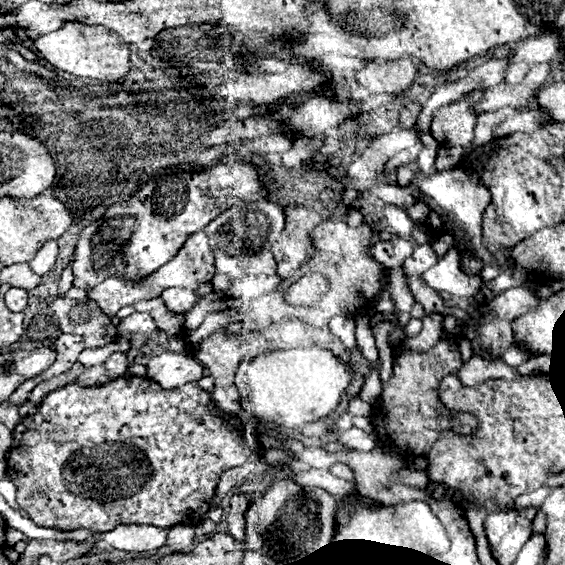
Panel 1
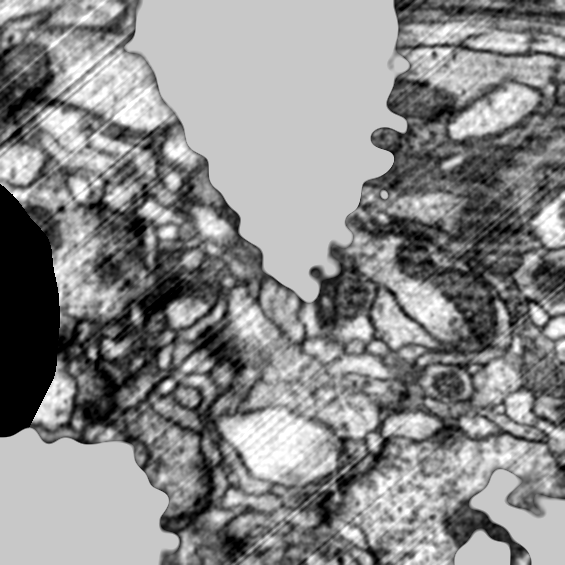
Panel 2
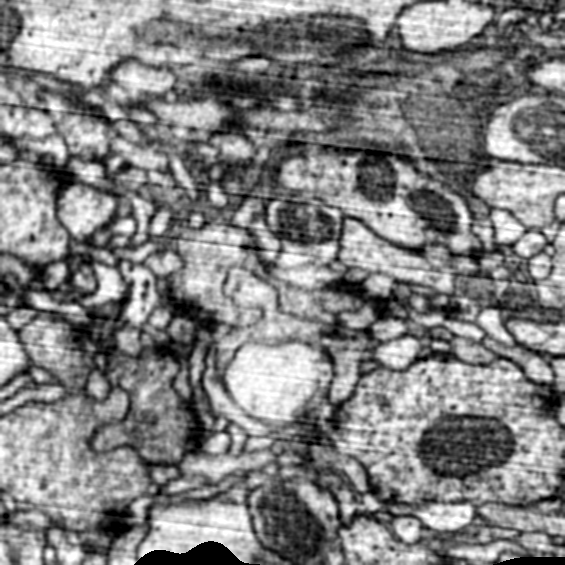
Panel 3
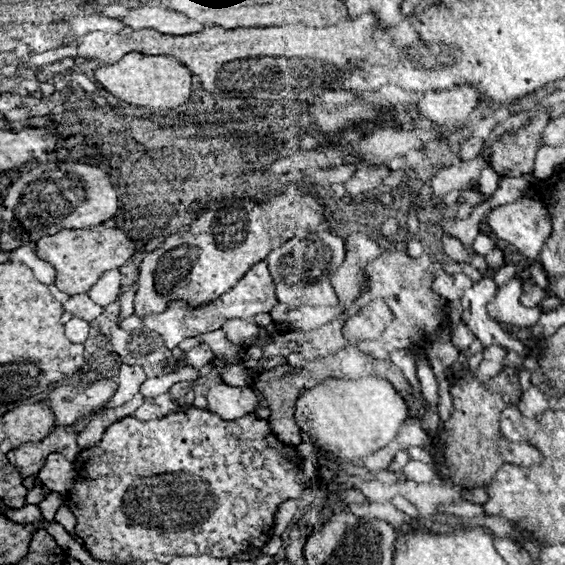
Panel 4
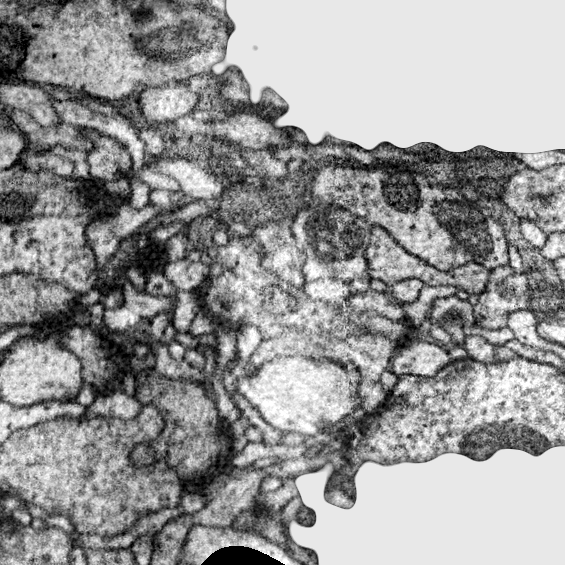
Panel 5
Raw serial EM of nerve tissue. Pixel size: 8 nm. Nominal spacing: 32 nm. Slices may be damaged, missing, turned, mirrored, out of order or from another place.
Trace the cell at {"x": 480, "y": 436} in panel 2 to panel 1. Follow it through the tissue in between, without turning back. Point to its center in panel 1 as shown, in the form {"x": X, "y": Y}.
{"x": 115, "y": 366}

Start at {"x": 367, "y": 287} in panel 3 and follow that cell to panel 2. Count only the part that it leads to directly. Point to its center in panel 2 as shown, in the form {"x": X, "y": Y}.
{"x": 412, "y": 353}

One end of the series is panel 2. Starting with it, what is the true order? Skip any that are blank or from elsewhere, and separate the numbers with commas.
2, 5, 1, 4, 3

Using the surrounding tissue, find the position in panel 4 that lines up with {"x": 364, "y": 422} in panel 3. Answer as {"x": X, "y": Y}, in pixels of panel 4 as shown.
{"x": 270, "y": 466}

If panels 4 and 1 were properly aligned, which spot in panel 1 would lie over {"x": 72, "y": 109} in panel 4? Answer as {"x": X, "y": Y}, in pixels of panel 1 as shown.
{"x": 10, "y": 79}

